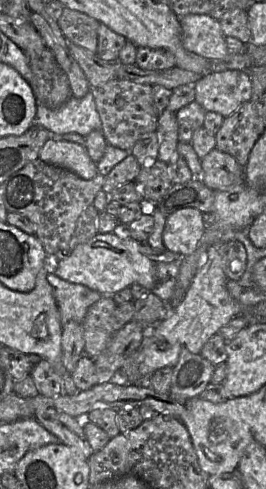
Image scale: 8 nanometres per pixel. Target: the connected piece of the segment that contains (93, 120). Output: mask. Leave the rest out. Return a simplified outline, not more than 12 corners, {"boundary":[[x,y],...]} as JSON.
{"boundary":[[92,90],[57,109],[38,103],[33,126],[85,137],[102,123]]}

